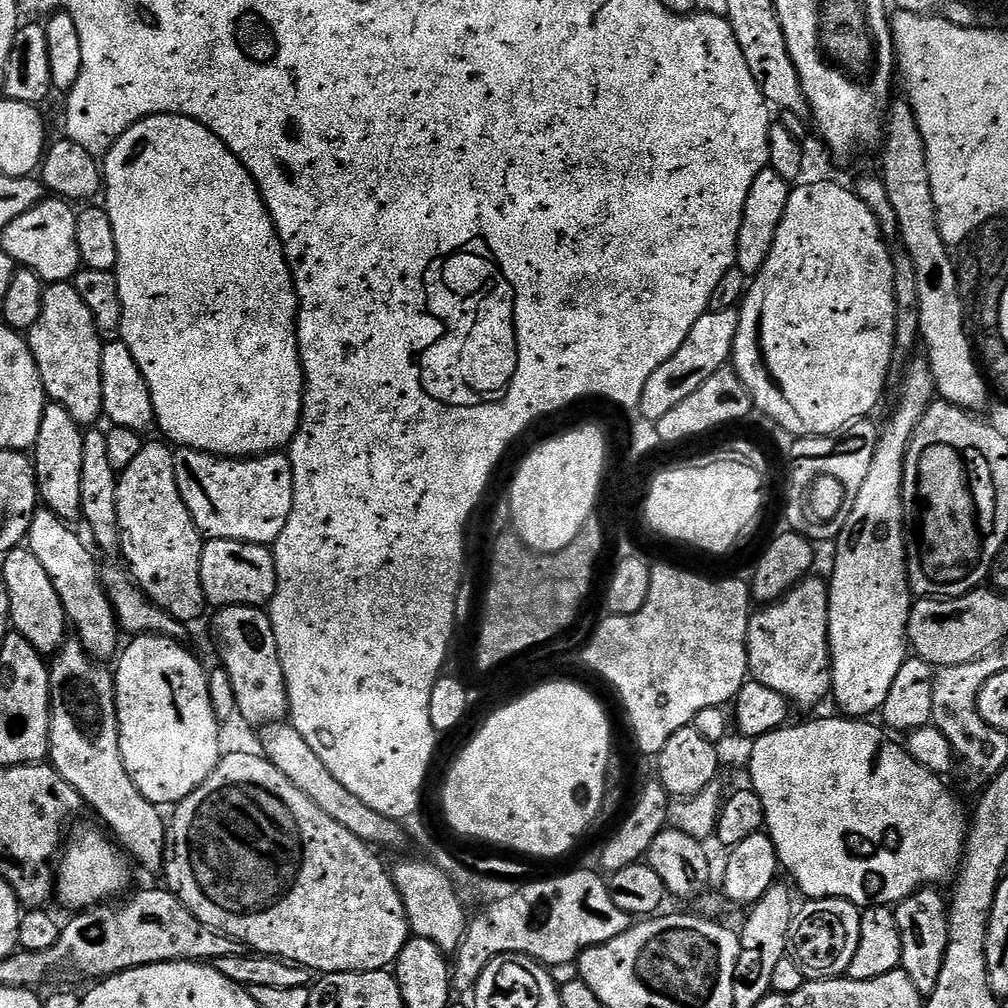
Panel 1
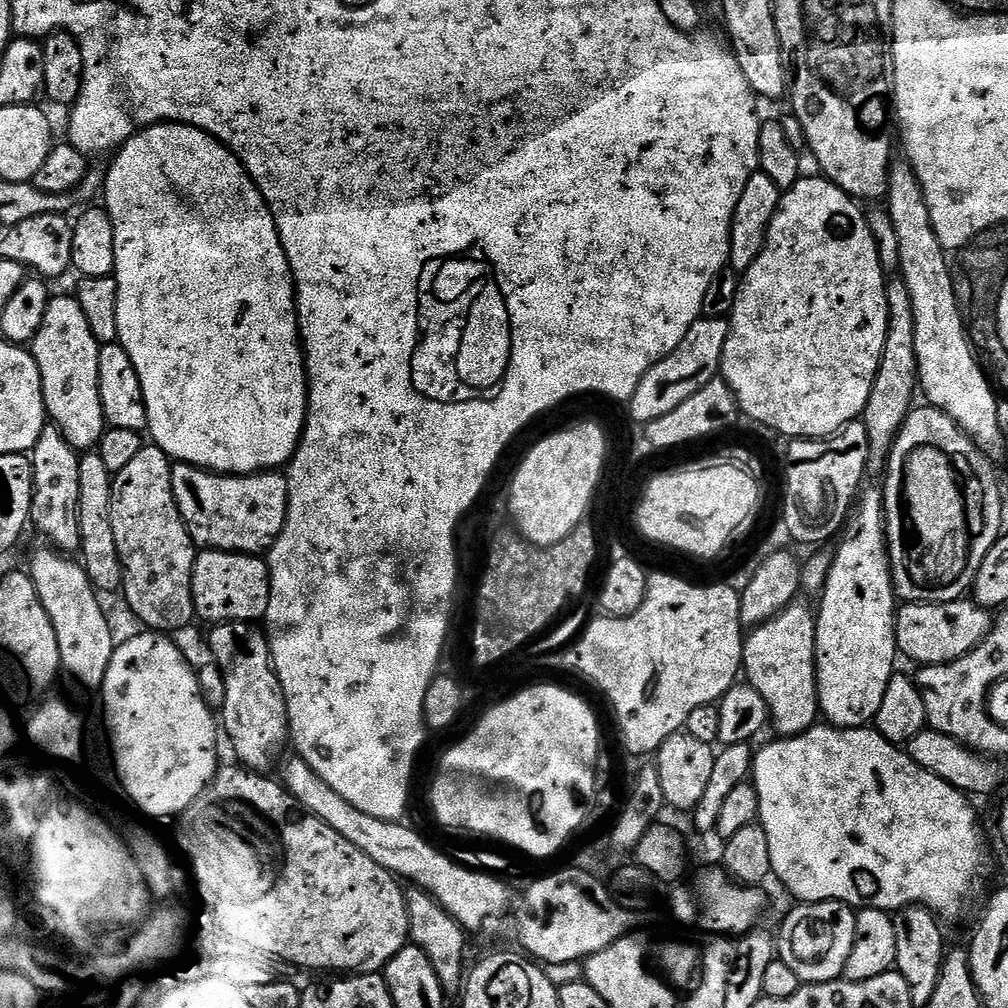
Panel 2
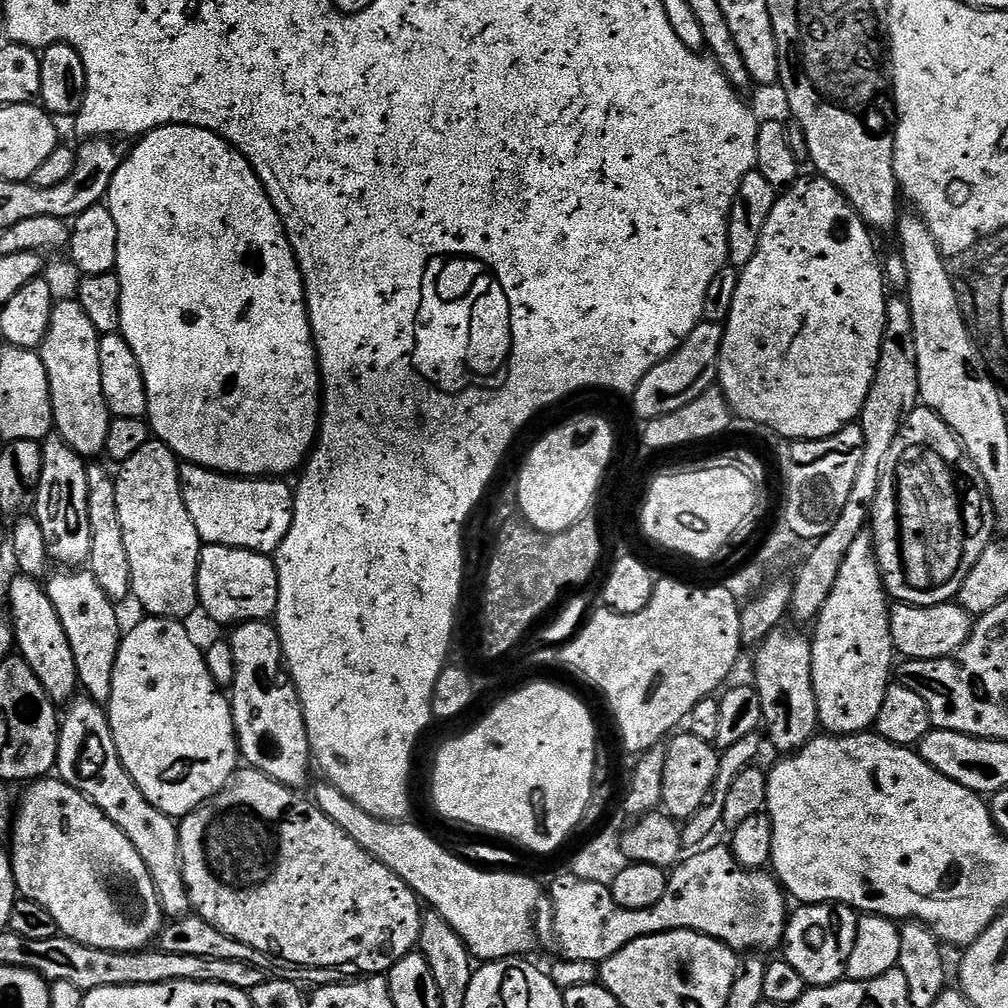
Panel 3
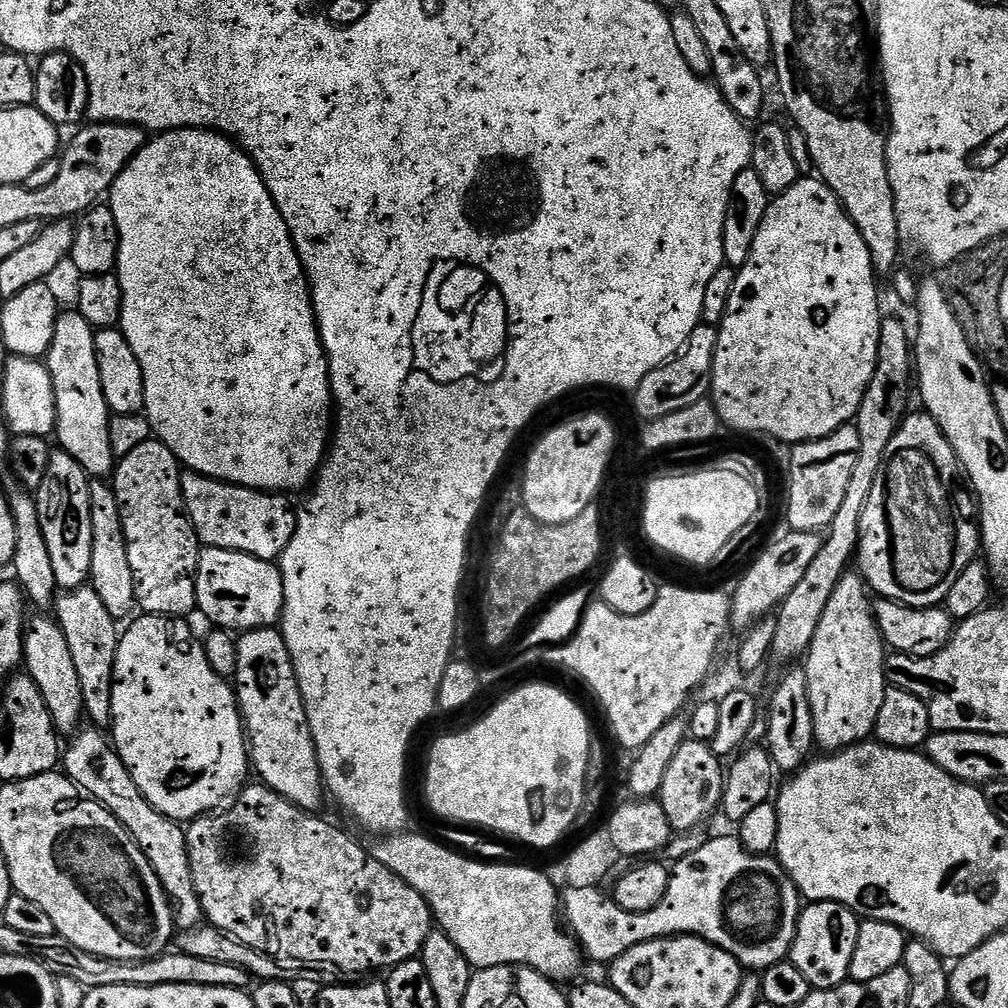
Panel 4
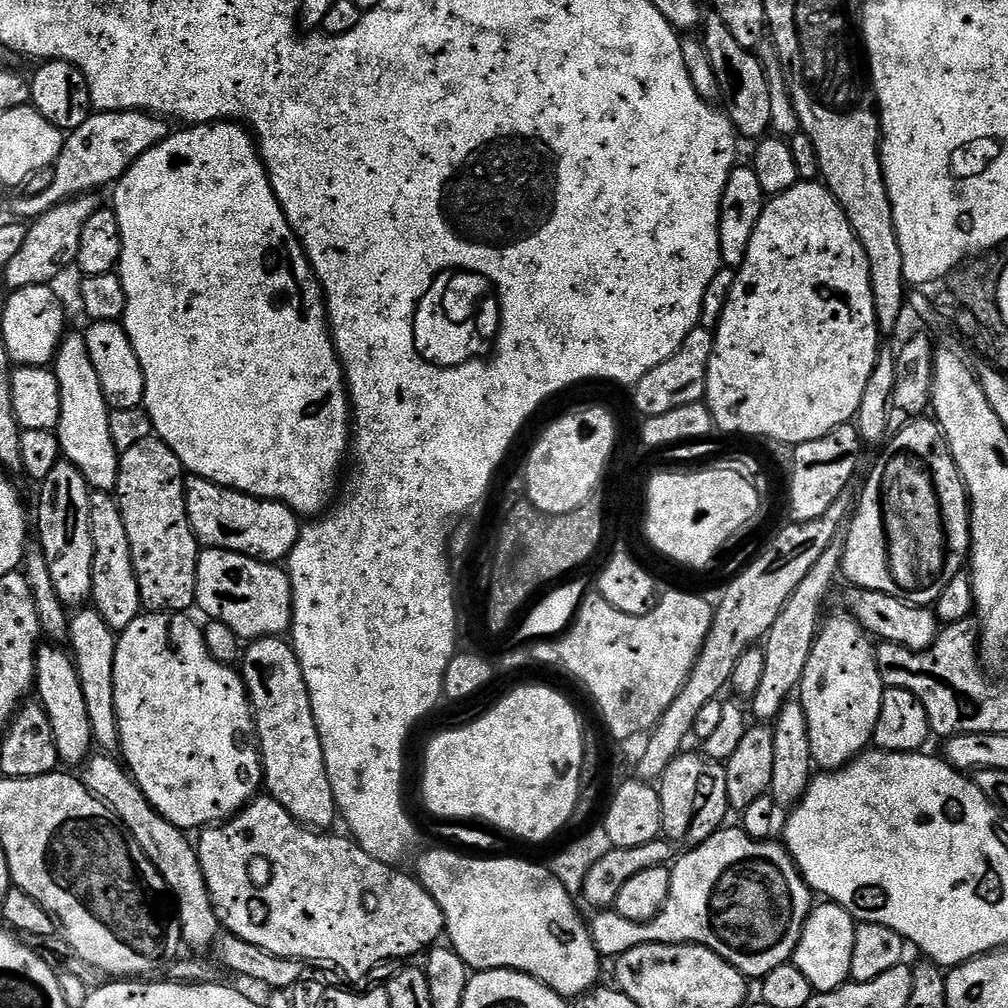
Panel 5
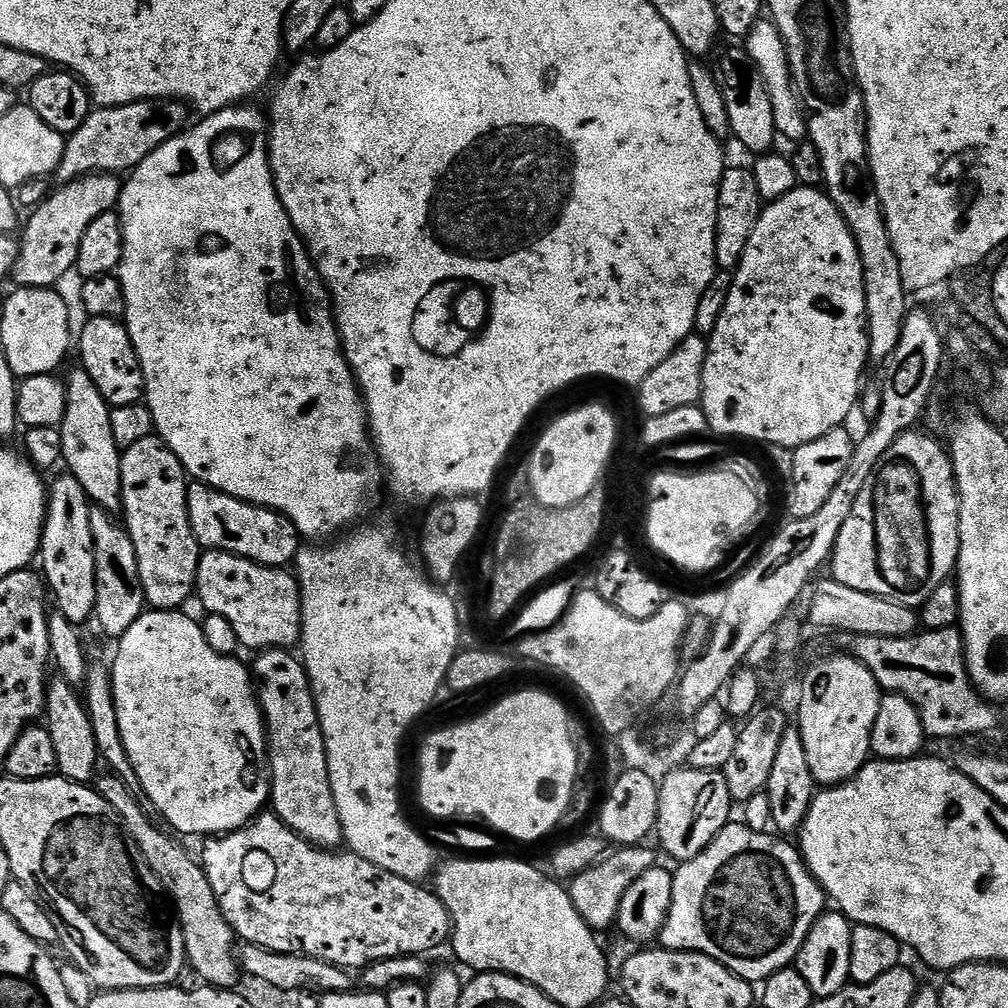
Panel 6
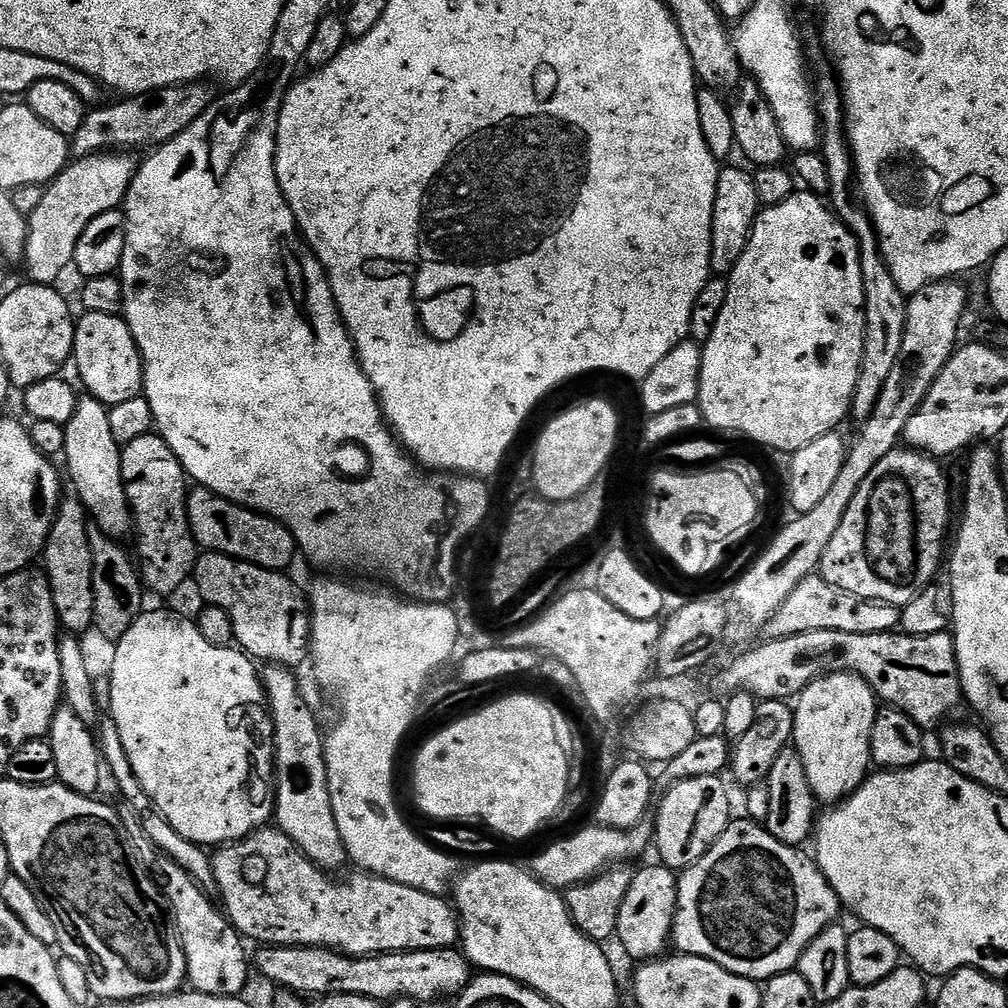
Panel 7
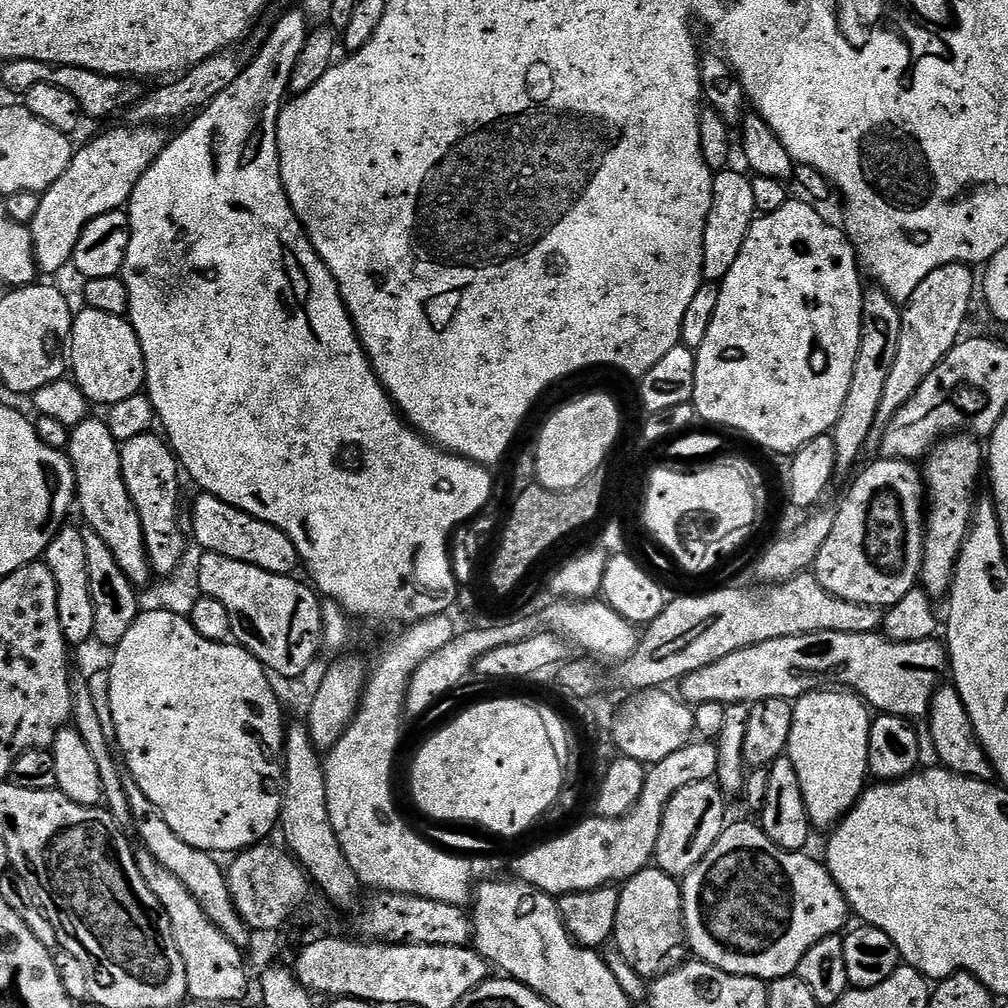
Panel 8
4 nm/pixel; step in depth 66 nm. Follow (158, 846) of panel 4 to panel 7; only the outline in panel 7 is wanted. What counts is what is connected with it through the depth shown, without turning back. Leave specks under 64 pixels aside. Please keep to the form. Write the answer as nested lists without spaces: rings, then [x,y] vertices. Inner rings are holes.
[[[135,814],[129,817],[126,820],[128,837],[147,866],[152,881],[160,887],[160,893],[165,896],[169,908],[172,909],[172,918],[176,921],[176,932],[180,936],[180,945],[186,958],[187,983],[202,994],[239,997],[250,973],[250,952],[244,949],[245,941],[218,907],[217,901],[212,901],[208,897],[211,895],[201,888],[190,873],[161,852],[146,836],[140,817]]]

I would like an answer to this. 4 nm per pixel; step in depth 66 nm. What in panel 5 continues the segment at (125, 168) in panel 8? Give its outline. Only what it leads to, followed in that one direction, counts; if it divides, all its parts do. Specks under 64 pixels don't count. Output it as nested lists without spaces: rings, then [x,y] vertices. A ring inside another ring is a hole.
[[[92,194],[76,196],[72,200],[65,200],[63,204],[54,206],[46,214],[37,216],[28,224],[26,242],[22,242],[22,250],[14,254],[13,260],[2,269],[4,284],[8,290],[51,285],[52,279],[63,270],[67,264],[71,265],[78,254],[78,242],[82,238],[82,226],[90,222],[90,218],[98,207],[97,197]]]

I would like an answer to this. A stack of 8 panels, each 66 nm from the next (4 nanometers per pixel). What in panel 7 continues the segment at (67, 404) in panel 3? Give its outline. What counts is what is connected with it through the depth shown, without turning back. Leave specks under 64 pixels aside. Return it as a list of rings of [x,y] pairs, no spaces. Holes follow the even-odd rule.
[[[85,395],[77,399],[74,418],[64,425],[66,446],[62,457],[68,463],[68,476],[72,479],[75,499],[84,505],[91,523],[96,524],[107,536],[124,538],[133,531],[132,508],[128,505],[124,479],[122,478],[122,462],[120,453],[122,445],[114,442],[114,433],[110,431],[108,408]]]

